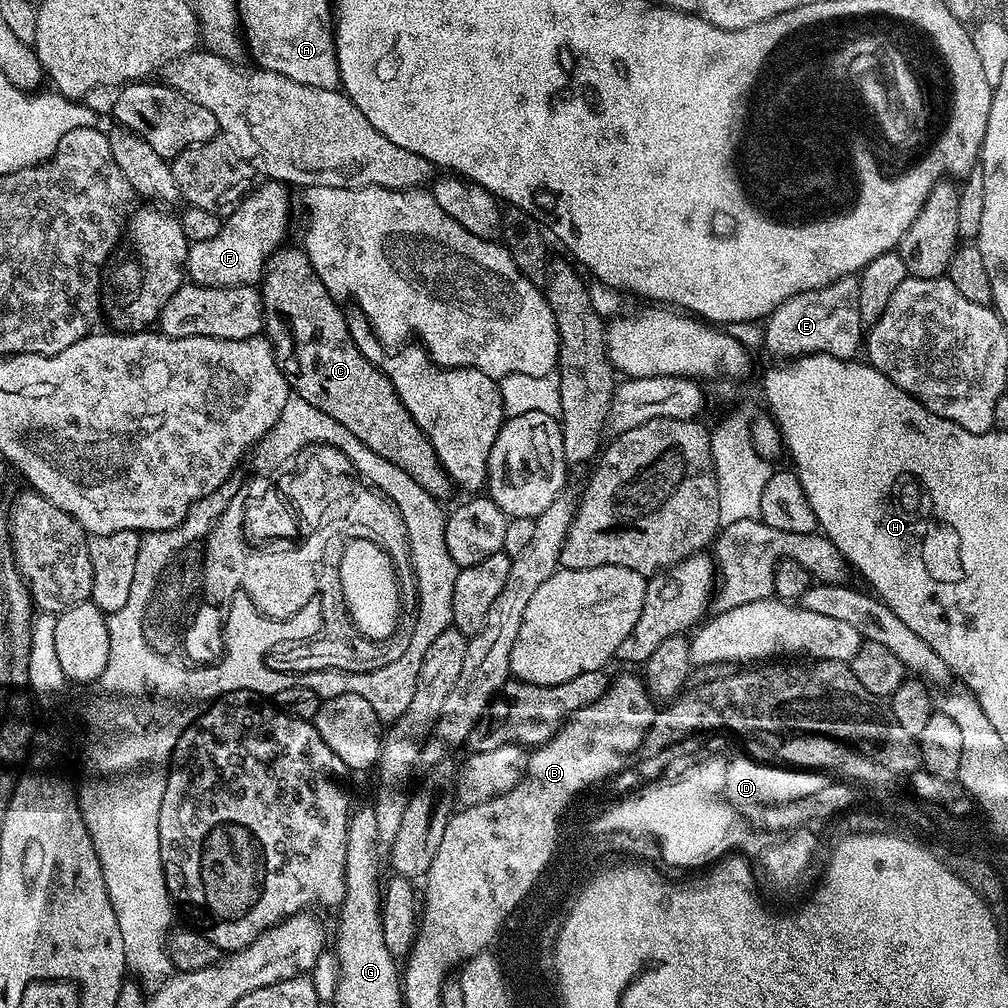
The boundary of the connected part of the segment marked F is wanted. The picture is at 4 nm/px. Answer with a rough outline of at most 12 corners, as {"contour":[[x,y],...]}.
{"contour":[[262,184],[214,238],[189,243],[186,276],[259,285],[287,241],[289,189]]}

